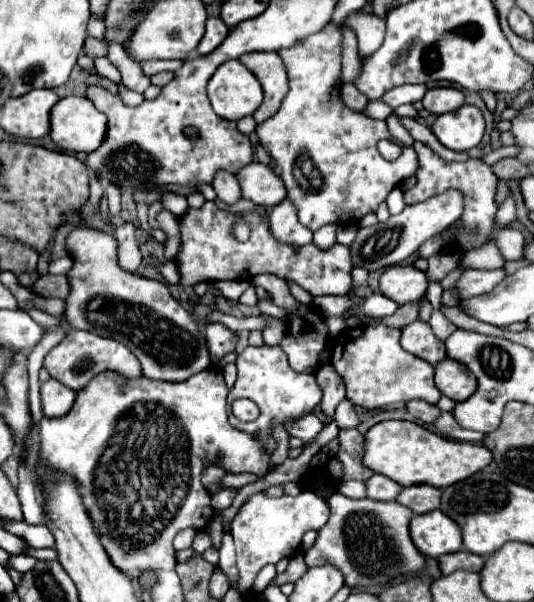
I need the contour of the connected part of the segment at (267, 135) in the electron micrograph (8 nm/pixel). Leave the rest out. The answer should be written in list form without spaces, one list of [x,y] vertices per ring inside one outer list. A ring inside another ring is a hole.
[[[329,23],[293,47],[279,49],[289,75],[289,93],[275,117],[257,125],[259,141],[271,155],[271,169],[283,179],[287,195],[299,211],[299,221],[311,231],[317,231],[325,223],[359,221],[375,211],[401,179],[417,171],[417,153],[411,145],[405,145],[397,161],[385,161],[379,155],[379,139],[401,143],[389,133],[385,121],[371,119],[343,103],[341,43],[343,29]],[[295,169],[299,169],[297,175],[293,173]]]

